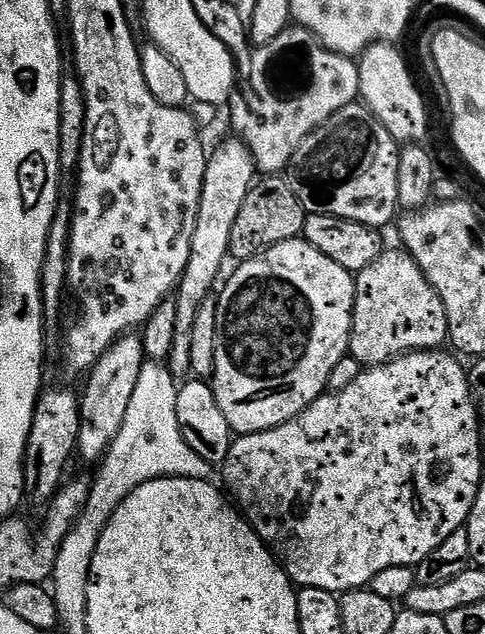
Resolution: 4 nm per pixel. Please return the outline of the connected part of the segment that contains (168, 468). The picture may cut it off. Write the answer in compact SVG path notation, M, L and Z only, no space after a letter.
M146 360L141 365L139 381L131 404L127 404L127 416L123 416L123 428L119 428L117 439L109 445L104 462L153 462L156 478L204 478L212 479L215 474L207 460L203 460L183 440L183 432L177 419L178 383L173 383L173 374L168 365Z

